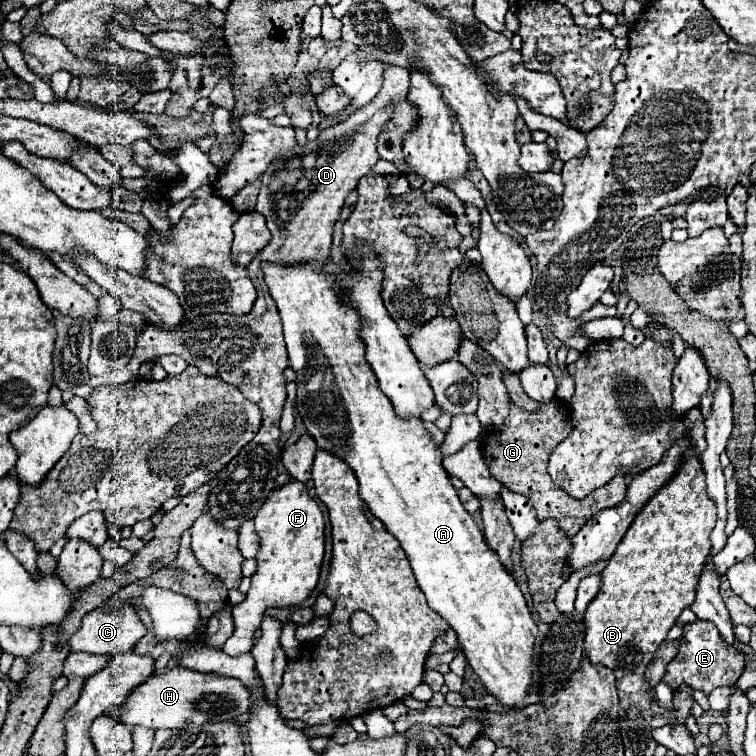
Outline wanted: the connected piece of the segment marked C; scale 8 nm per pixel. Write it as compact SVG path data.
M124 604L124 608L116 606L116 608L108 608L108 612L102 612L102 610L104 608L96 608L82 618L80 630L70 638L72 652L116 656L116 654L124 654L124 652L132 650L136 646L136 642L146 634L146 626L142 624L142 620L138 618L138 614L132 606Z

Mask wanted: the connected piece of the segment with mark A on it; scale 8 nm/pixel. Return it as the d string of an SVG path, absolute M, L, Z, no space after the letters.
M264 264L262 266L264 270L264 280L266 280L266 286L270 290L270 296L274 298L276 306L278 306L278 312L280 312L280 318L284 322L284 340L286 340L286 348L288 348L288 358L290 358L290 368L296 372L296 386L298 386L298 394L296 394L296 408L302 416L302 422L306 426L306 430L310 432L310 436L314 436L316 444L320 450L326 450L330 454L334 454L336 458L344 460L356 474L358 482L360 482L360 498L366 502L368 510L380 520L384 522L384 528L400 542L402 550L406 552L408 560L410 560L410 566L412 566L412 572L416 576L416 584L418 588L424 592L426 600L428 600L428 606L432 606L432 610L436 610L450 626L452 630L456 632L458 636L458 642L462 646L462 652L466 654L468 658L468 664L472 666L472 670L480 676L482 684L488 688L488 692L500 700L504 706L514 706L518 704L520 700L524 700L528 696L528 686L530 686L530 666L532 666L532 646L534 646L534 638L538 634L538 628L532 620L532 614L526 606L526 600L518 588L518 584L514 582L514 578L508 574L508 570L502 566L502 562L498 560L496 552L492 552L478 528L478 524L474 522L474 518L464 510L460 498L458 498L458 492L456 488L452 486L450 482L450 476L446 474L446 470L442 468L442 452L440 452L440 446L436 442L432 442L432 436L428 436L426 428L422 426L422 420L416 420L414 416L408 416L408 420L400 420L400 416L396 416L394 408L392 408L392 402L388 400L388 396L384 396L378 388L378 380L372 372L372 368L368 366L366 358L364 358L364 342L360 338L360 318L358 318L358 312L354 312L350 306L346 306L342 302L342 296L338 294L334 278L322 270L322 272L314 272L310 268L310 264L304 264L304 266L296 266L296 268L288 268L288 266L280 266L280 264Z

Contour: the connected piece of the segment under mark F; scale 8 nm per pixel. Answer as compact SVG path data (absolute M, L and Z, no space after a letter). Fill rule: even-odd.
M292 480L274 490L254 518L260 548L256 554L258 570L252 576L252 588L246 600L234 606L234 634L226 640L224 652L240 656L250 650L252 636L260 628L262 616L272 608L296 608L314 592L324 560L324 516L316 500L306 492L306 484Z

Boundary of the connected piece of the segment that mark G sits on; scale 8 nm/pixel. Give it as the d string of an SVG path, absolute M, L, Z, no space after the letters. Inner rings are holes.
M548 402L540 404L538 412L524 412L516 404L510 404L510 416L502 428L502 432L490 432L482 444L484 448L484 458L488 462L488 468L492 476L504 484L508 490L530 496L534 502L534 508L538 512L538 520L546 518L556 518L560 522L560 528L568 534L574 536L596 512L602 512L604 508L612 508L624 500L628 484L624 476L616 476L610 480L604 488L598 488L596 492L588 494L584 500L576 500L568 496L564 490L556 488L552 478L548 476L548 458L552 450L572 432L572 420L570 412L566 406Z

